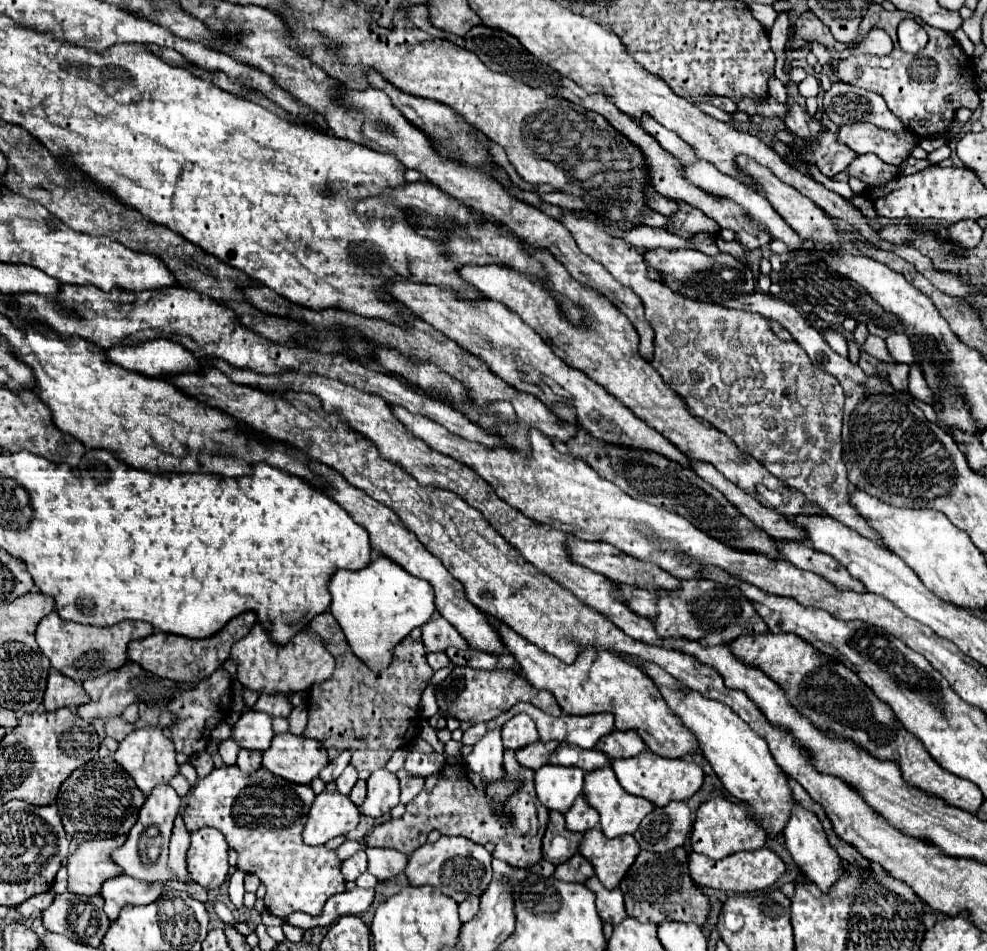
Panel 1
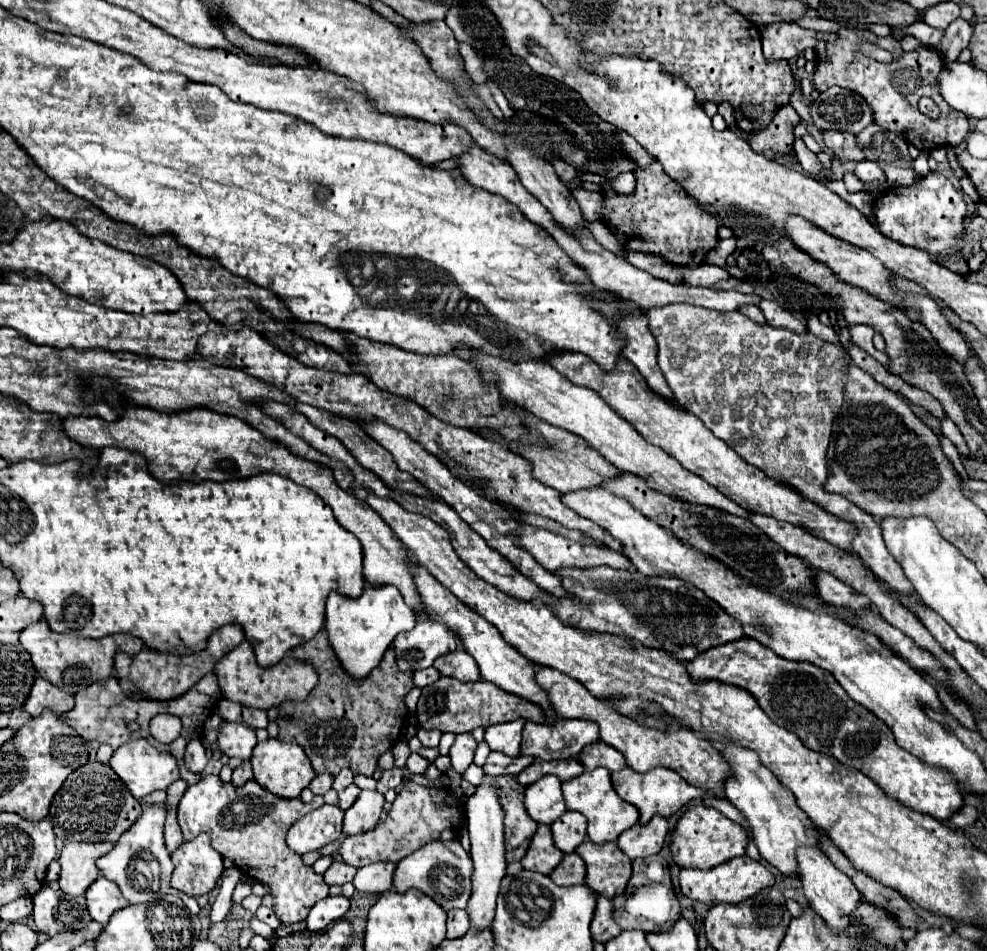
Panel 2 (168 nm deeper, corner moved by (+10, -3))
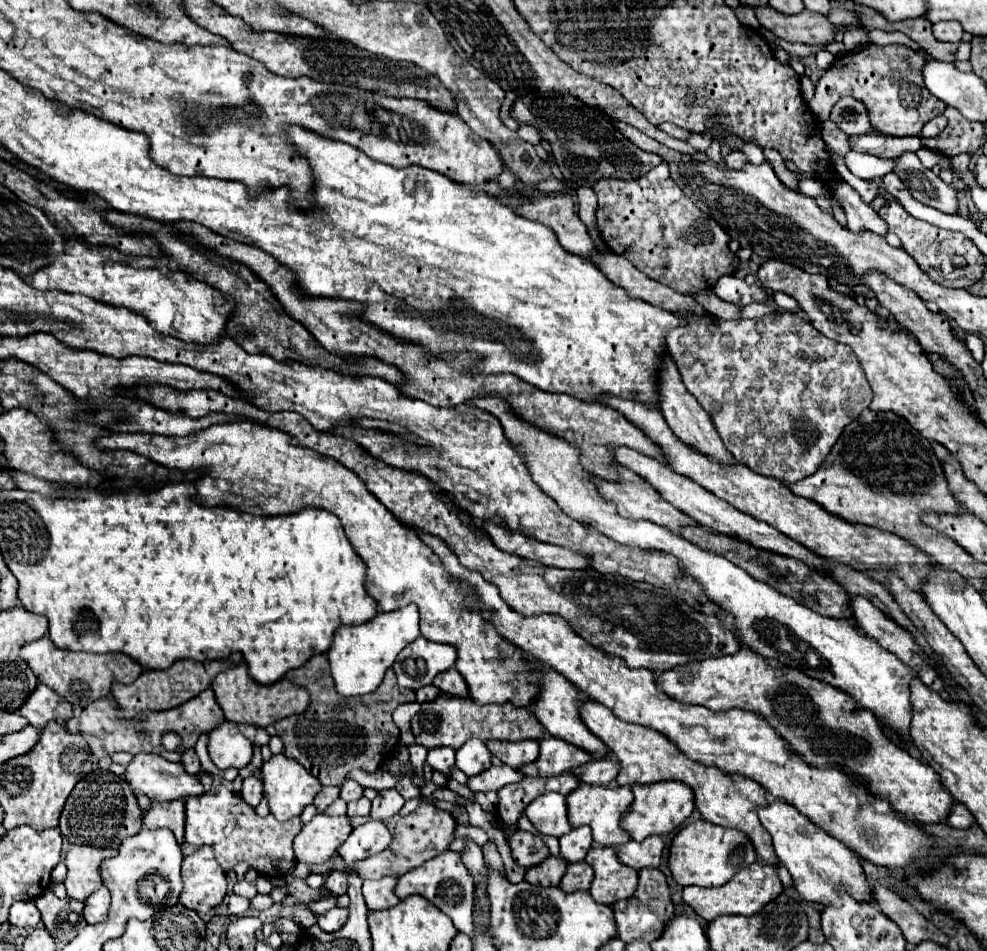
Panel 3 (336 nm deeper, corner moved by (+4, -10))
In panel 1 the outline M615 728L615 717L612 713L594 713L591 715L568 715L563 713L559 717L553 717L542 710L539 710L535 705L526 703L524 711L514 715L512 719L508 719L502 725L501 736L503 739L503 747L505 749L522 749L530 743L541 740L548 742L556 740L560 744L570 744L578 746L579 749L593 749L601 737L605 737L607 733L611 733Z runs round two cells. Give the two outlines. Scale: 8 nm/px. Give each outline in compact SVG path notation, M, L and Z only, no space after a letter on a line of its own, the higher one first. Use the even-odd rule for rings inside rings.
M526 703L524 711L532 717L538 728L539 740L548 742L556 740L560 744L578 746L579 749L593 749L601 737L611 733L615 728L612 713L594 713L591 715L568 715L563 713L553 717L535 705Z
M518 713L512 719L508 719L502 725L501 736L503 747L513 751L539 741L538 728L536 728L532 717L528 716L527 713Z

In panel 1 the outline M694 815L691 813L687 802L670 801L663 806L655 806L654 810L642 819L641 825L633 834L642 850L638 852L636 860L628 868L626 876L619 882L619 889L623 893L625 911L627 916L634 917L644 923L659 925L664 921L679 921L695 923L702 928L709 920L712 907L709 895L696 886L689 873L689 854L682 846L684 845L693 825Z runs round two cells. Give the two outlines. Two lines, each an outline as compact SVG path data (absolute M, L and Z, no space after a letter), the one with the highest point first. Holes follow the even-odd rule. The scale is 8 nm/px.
M670 801L666 805L655 806L654 810L642 819L641 825L633 836L642 850L665 853L684 845L691 833L693 818L694 815L687 802Z
M682 846L656 853L640 850L636 860L619 882L627 916L644 923L659 925L664 921L695 923L702 928L709 920L712 907L709 895L696 886L689 873L689 854Z

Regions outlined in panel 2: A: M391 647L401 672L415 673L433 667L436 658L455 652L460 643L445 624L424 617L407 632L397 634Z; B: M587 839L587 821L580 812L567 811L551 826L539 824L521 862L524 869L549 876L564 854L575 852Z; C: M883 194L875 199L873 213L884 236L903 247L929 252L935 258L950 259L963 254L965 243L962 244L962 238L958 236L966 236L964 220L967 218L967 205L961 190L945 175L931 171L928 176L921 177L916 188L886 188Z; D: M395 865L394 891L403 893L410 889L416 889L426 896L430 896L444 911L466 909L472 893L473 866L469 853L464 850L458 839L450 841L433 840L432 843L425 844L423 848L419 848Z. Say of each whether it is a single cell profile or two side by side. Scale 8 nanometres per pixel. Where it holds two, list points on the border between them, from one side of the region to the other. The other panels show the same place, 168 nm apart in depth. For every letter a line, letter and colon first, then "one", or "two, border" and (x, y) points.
A: one
B: two, border (551, 826), (550, 832), (553, 843), (563, 854)
C: one
D: one

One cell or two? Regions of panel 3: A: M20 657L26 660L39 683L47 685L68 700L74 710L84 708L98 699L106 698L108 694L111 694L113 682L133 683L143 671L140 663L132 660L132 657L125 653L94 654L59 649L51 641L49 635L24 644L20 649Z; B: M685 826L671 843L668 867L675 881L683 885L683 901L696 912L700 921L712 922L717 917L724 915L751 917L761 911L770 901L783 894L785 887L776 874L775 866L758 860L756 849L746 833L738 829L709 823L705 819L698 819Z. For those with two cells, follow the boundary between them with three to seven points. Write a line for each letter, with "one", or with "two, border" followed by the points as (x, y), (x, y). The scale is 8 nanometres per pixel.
A: one
B: two, border (757, 858), (738, 870), (727, 881), (717, 886), (706, 887), (695, 884), (683, 886)

